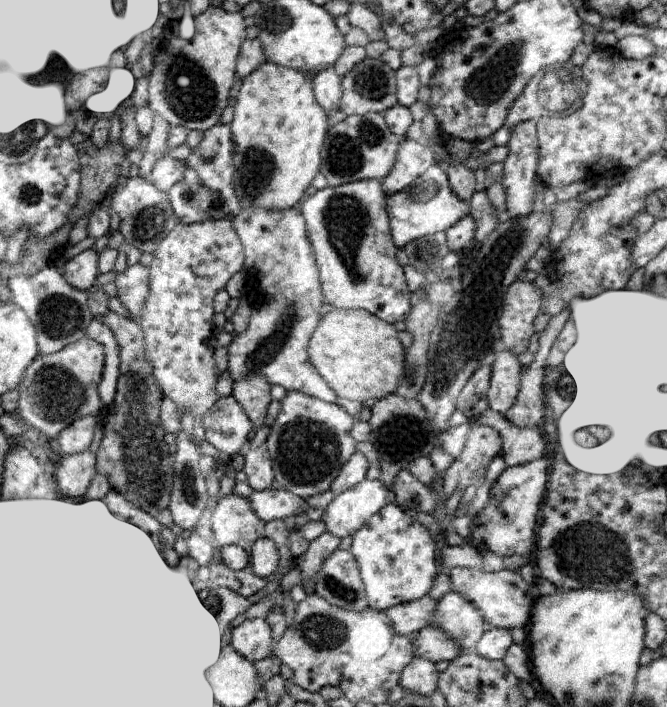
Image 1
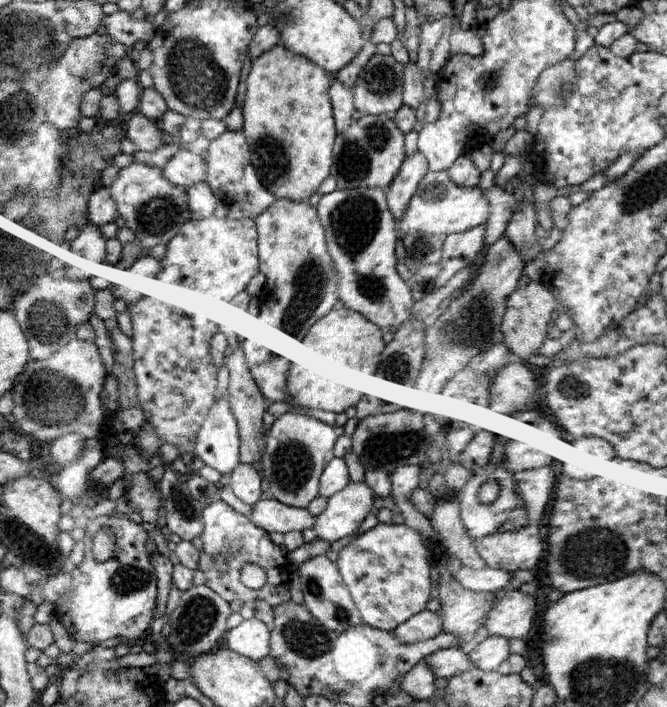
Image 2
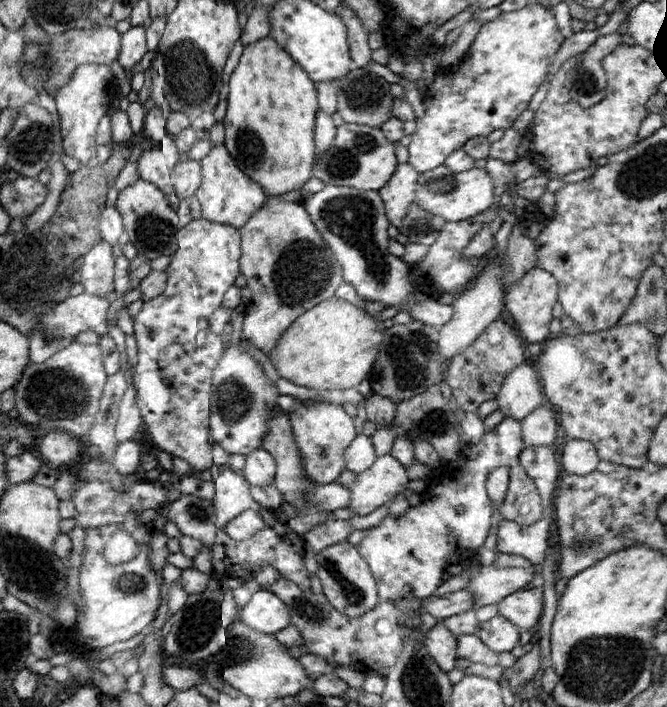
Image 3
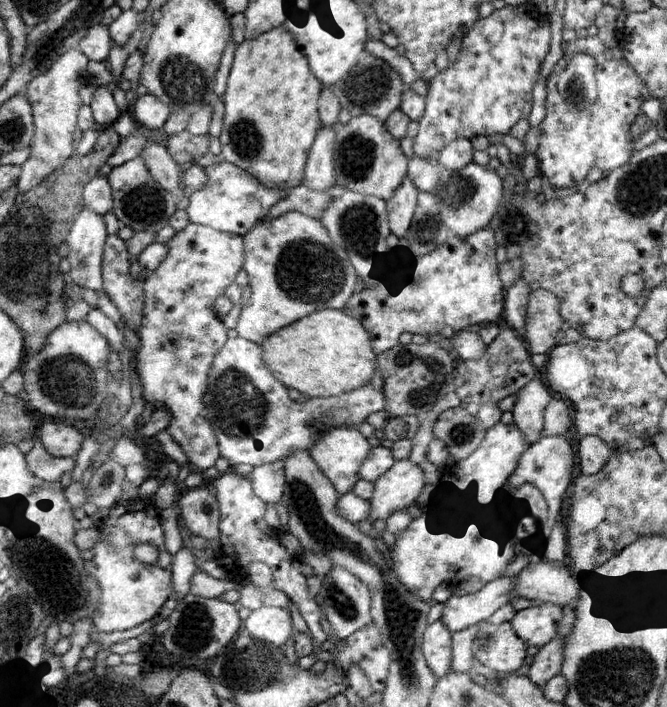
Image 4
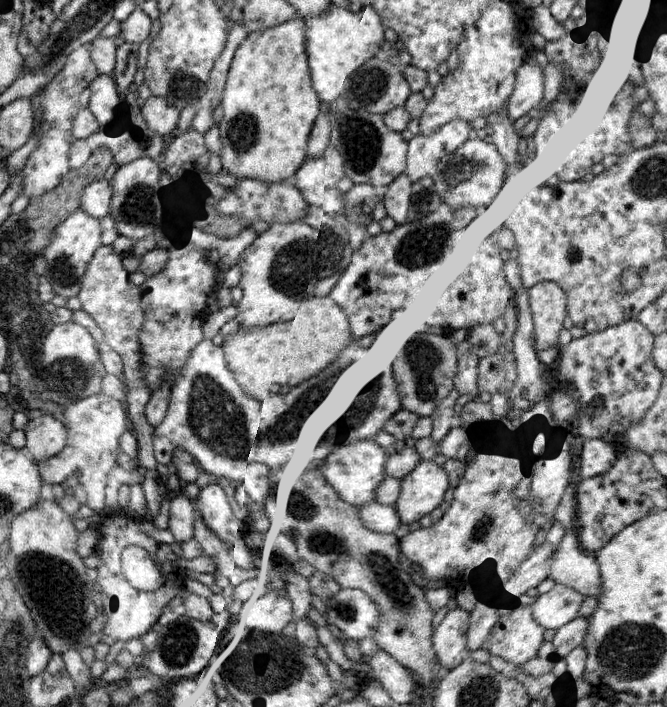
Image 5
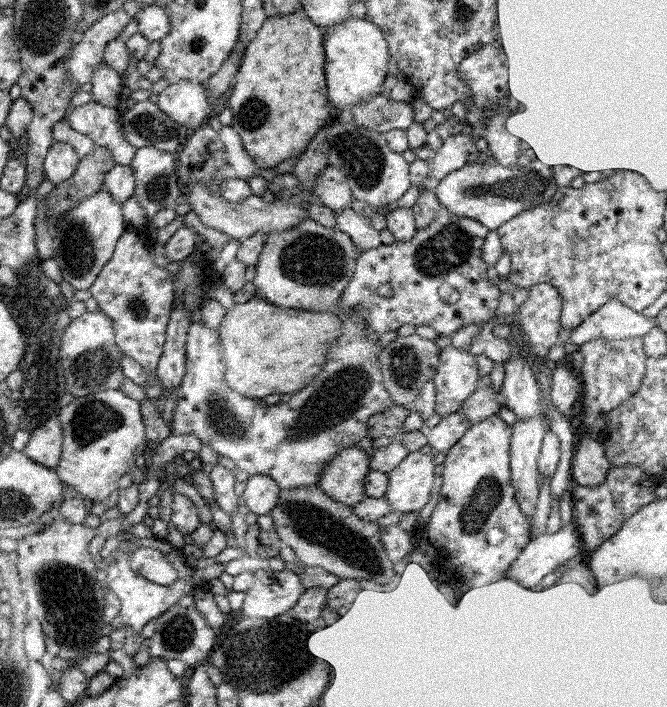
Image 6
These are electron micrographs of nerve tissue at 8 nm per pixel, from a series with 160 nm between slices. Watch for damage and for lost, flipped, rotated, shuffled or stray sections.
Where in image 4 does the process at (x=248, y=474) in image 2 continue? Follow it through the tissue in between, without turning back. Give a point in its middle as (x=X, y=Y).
(x=269, y=482)

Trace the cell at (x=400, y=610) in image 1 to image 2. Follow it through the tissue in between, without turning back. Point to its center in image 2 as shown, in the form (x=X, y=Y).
(x=427, y=626)

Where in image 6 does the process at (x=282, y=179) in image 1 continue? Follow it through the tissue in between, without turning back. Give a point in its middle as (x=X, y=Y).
(x=280, y=103)

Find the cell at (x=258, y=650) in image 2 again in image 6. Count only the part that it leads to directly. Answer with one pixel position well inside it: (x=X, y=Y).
(x=275, y=594)

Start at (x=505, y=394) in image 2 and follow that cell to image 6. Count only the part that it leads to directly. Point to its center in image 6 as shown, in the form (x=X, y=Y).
(x=528, y=437)

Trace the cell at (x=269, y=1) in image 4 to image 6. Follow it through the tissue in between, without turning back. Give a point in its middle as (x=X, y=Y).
(x=277, y=0)

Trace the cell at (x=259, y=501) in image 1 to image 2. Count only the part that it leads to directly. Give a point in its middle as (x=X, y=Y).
(x=270, y=516)

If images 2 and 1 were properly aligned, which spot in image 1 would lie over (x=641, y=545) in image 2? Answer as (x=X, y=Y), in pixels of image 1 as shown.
(x=637, y=542)

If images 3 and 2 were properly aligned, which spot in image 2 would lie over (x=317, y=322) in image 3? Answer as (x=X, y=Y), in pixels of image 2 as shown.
(x=320, y=330)

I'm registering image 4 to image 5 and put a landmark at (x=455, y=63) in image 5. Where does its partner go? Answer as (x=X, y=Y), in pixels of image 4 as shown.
(x=455, y=72)

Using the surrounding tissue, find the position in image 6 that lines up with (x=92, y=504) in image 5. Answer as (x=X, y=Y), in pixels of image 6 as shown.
(x=96, y=502)

